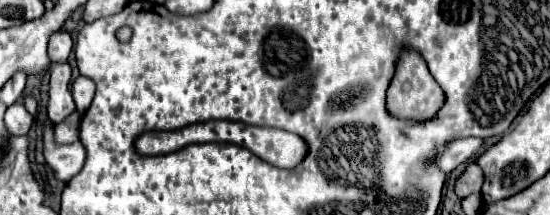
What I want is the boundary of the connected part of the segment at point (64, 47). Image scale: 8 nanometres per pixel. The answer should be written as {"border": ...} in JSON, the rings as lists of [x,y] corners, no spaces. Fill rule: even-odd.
{"border":[[[63,30],[55,32],[51,36],[51,40],[49,40],[49,60],[55,62],[55,64],[57,62],[67,62],[67,56],[69,56],[71,48],[73,48],[71,36],[67,32],[63,32]]]}

